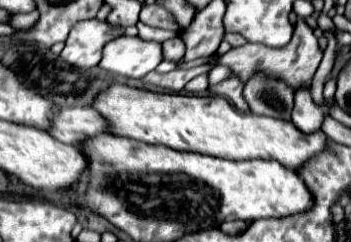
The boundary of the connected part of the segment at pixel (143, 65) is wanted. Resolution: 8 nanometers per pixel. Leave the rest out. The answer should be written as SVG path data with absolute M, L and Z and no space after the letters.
M123 35L105 45L99 67L131 79L143 79L147 73L155 71L161 61L161 43Z

